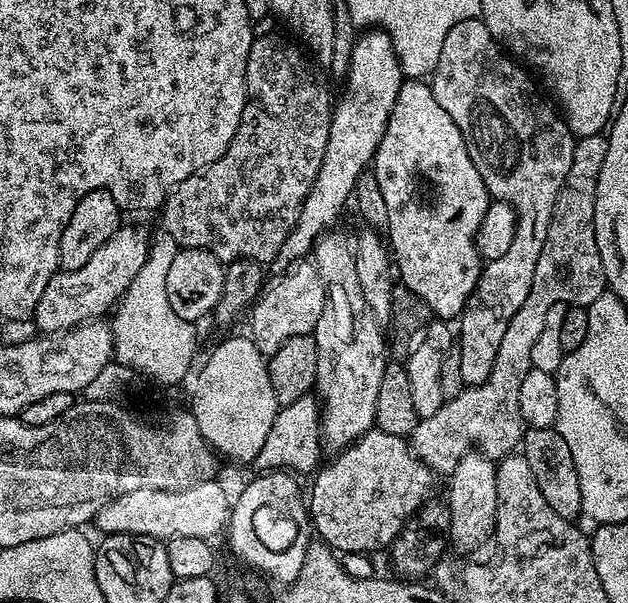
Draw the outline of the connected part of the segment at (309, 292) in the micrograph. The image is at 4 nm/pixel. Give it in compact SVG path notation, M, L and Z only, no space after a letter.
M313 260L295 262L287 271L263 288L259 298L249 310L248 336L263 355L280 351L288 339L305 333L313 334L316 323L324 311L326 288L320 279L320 271Z

